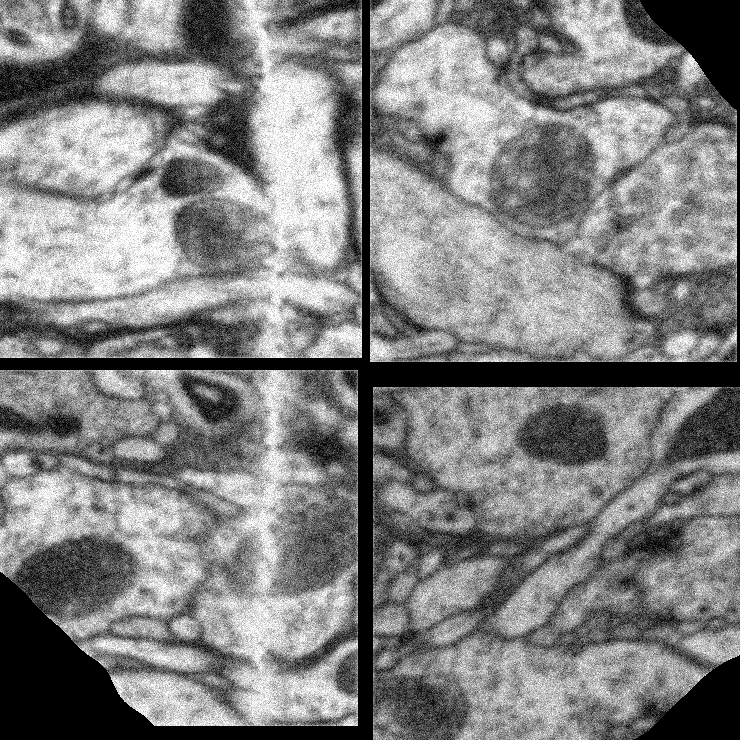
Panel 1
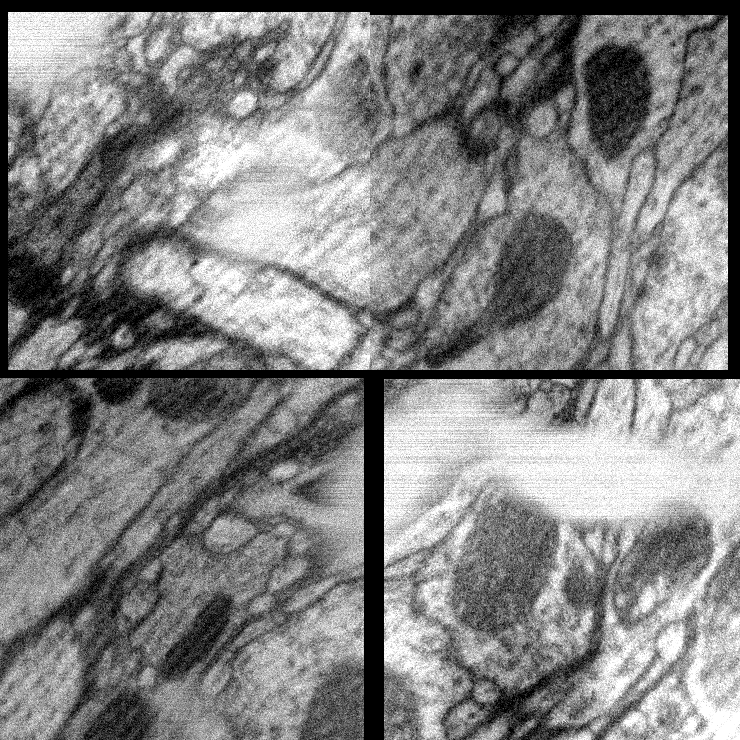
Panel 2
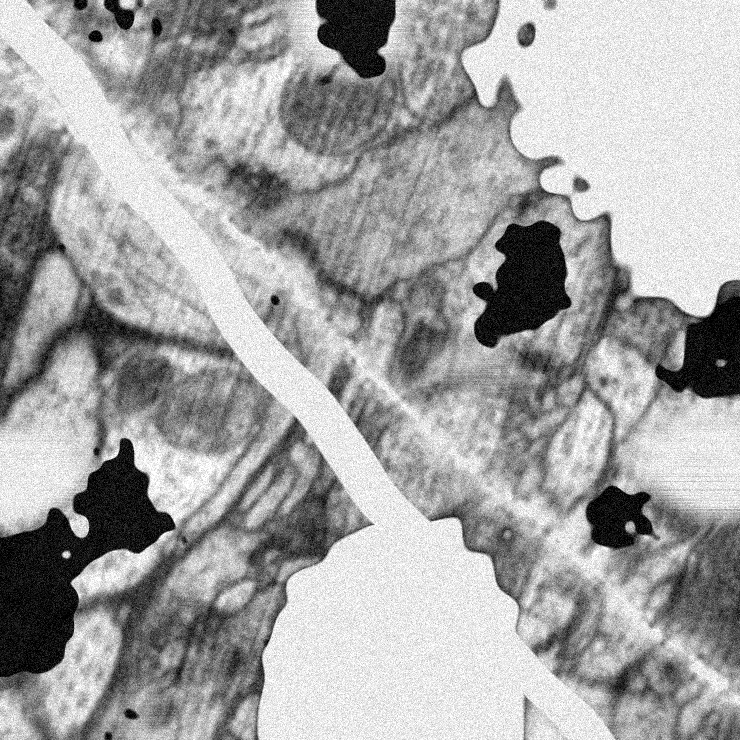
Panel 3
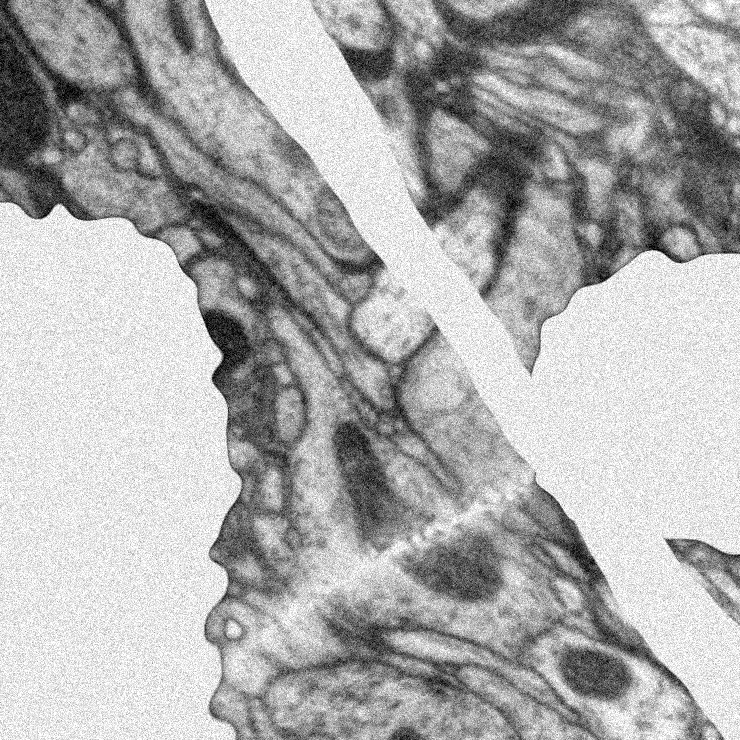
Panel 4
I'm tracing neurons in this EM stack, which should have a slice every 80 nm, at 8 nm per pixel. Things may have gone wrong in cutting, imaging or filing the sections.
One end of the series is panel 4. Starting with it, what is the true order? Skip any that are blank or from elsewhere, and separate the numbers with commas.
4, 2, 1, 3

